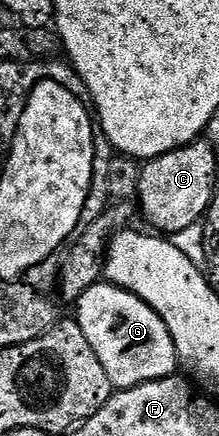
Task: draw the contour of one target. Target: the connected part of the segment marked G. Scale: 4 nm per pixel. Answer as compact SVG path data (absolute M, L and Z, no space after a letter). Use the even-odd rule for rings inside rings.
M101 282L86 290L75 308L74 319L82 326L86 342L94 346L98 362L106 366L106 374L113 389L123 390L151 380L164 380L177 371L176 347L166 322L133 292L117 288L115 284Z

